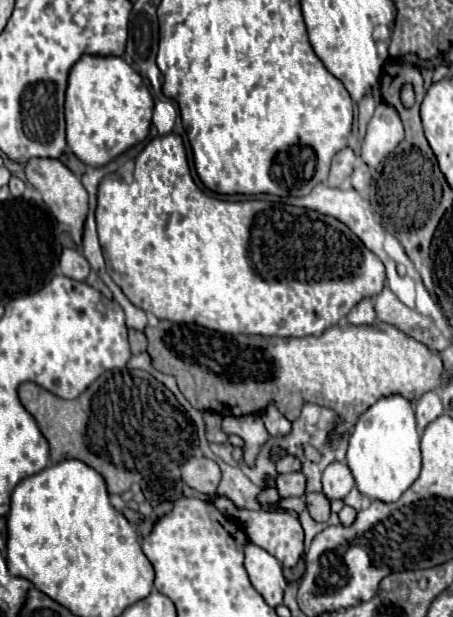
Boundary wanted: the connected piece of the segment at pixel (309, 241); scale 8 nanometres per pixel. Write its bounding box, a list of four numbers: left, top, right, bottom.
[95,133,385,337]

